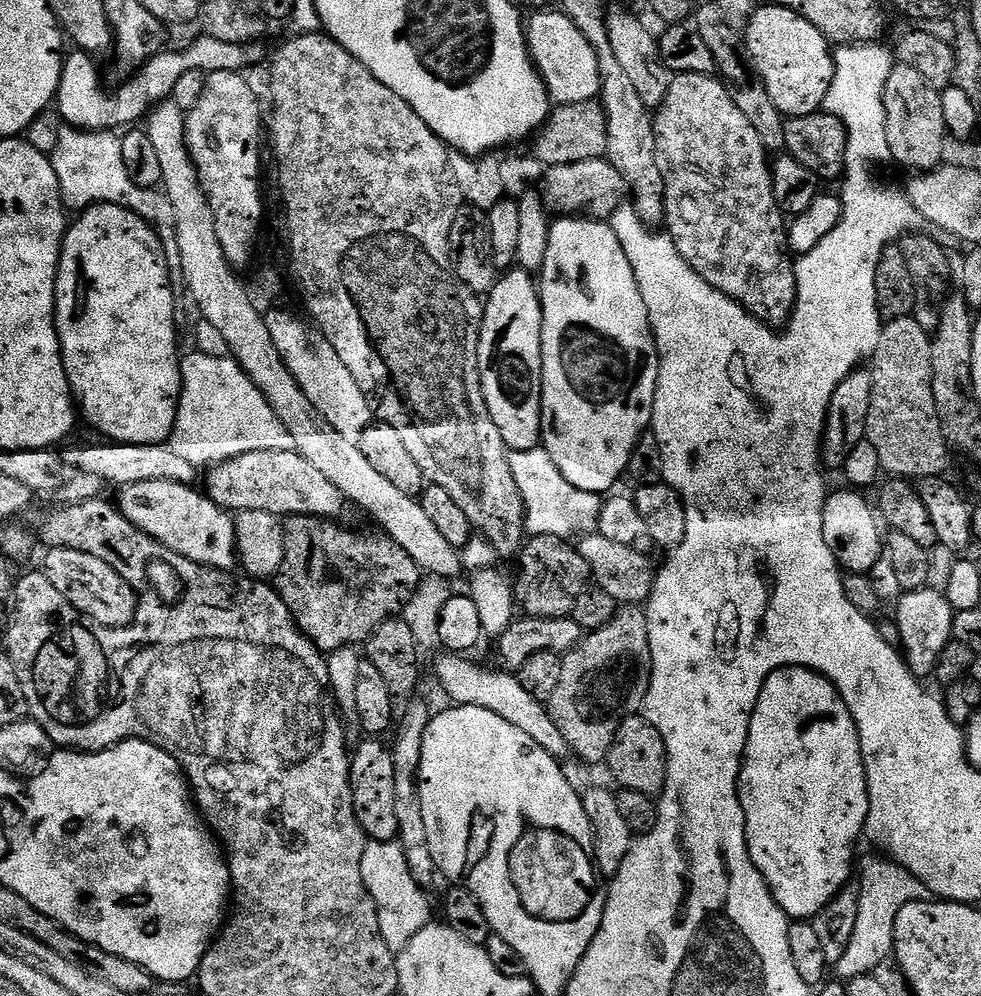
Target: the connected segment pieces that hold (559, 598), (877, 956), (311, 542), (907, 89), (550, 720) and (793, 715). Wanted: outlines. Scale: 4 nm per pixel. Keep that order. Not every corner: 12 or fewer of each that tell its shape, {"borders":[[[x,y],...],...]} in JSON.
{"borders":[[[532,536],[518,556],[517,605],[567,613],[589,587],[586,558],[559,536]],[[896,861],[858,864],[858,917],[842,980],[893,953],[894,919],[929,888]],[[285,523],[274,587],[330,654],[403,613],[420,567],[389,536]],[[914,66],[886,78],[886,142],[913,173],[941,167],[944,97]],[[435,657],[453,705],[478,706],[530,734],[564,762],[572,756],[545,701],[519,675]],[[827,678],[764,681],[740,766],[750,858],[793,921],[853,875],[858,730]]]}

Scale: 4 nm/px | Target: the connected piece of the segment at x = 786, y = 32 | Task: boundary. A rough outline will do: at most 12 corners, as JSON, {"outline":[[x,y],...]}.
{"outline":[[768,2],[748,17],[752,65],[785,117],[814,114],[830,41]]}

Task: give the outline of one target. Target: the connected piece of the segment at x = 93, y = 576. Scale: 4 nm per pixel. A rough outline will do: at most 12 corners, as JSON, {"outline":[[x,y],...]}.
{"outline":[[51,548],[42,571],[108,628],[132,623],[138,594],[109,563]]}

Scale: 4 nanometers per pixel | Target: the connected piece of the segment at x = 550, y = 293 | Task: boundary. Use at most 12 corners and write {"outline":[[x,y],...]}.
{"outline":[[557,220],[538,272],[542,447],[608,494],[660,355],[611,223]]}

